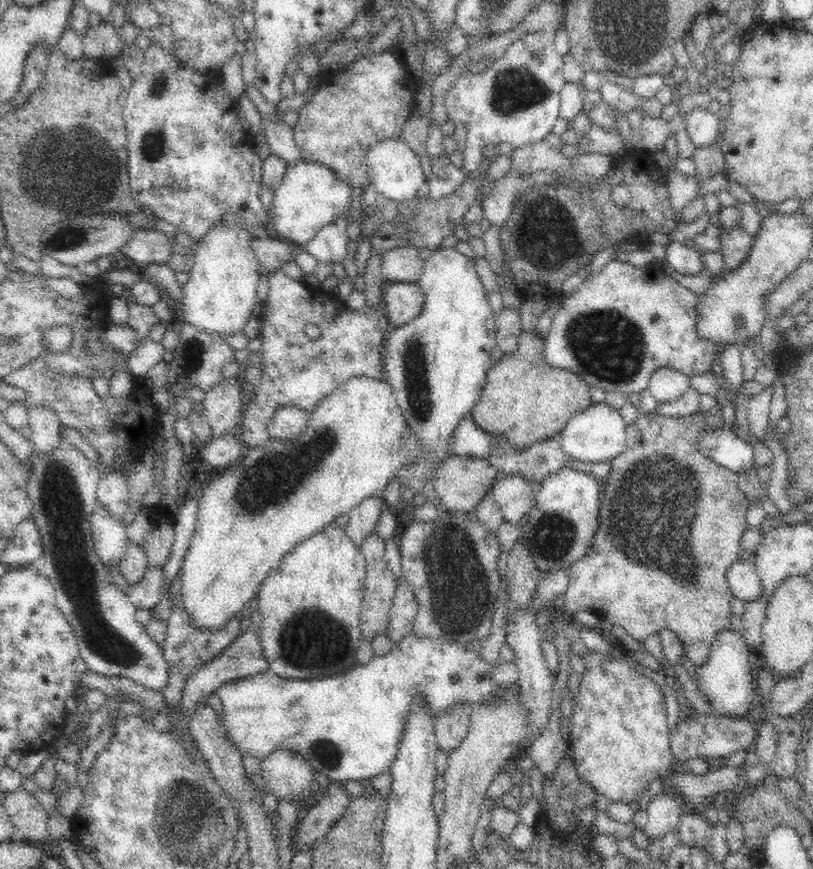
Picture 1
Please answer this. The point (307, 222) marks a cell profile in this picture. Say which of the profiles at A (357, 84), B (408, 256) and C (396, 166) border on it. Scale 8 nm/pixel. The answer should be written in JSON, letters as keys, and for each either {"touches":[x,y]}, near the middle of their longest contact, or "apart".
{"A":{"touches":[330,170]},"B":"apart","C":"apart"}

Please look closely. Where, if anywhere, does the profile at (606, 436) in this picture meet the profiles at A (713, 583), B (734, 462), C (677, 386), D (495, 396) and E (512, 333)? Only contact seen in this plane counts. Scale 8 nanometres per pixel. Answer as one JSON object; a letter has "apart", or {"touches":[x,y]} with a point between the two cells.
{"A":{"touches":[624,444]},"B":"apart","C":"apart","D":{"touches":[572,417]},"E":"apart"}

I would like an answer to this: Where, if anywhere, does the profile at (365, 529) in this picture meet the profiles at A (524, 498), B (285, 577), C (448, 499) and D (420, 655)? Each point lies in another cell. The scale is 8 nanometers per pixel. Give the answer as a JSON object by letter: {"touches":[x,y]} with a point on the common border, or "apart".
{"A":"apart","B":{"touches":[349,538]},"C":"apart","D":"apart"}

